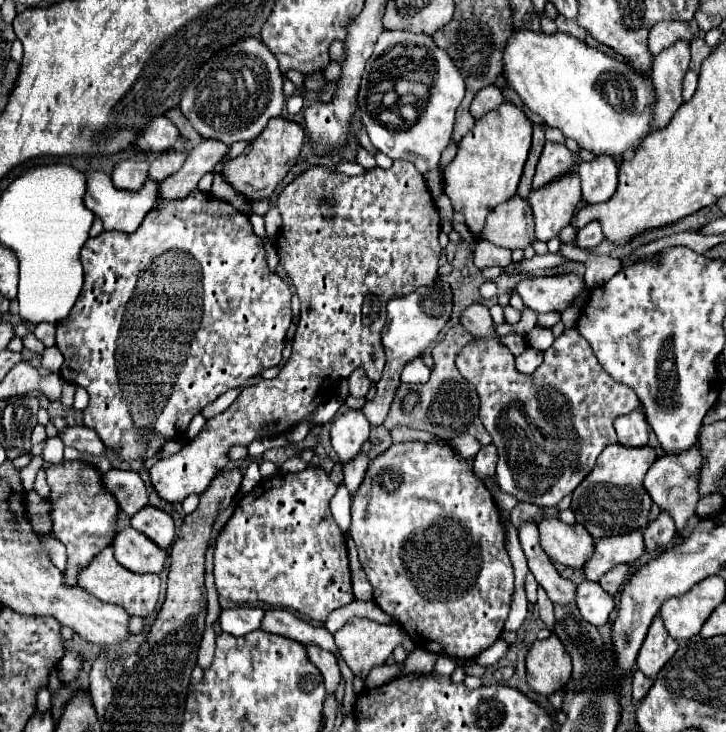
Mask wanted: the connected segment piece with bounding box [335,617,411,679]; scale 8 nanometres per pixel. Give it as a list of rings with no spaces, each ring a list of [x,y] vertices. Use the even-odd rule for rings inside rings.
[[[355,617],[355,619],[349,619],[349,621],[335,633],[335,645],[337,645],[337,649],[341,651],[345,663],[347,663],[349,669],[353,671],[353,675],[365,679],[373,667],[383,665],[383,663],[391,657],[391,653],[393,653],[393,649],[395,649],[397,645],[411,647],[411,639],[409,639],[395,623],[391,623],[391,625],[381,625],[381,623],[375,623],[375,621],[371,621],[371,619],[357,619],[357,617]]]

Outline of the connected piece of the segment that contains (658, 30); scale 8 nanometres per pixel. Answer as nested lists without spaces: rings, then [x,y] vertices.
[[[661,21],[655,27],[651,27],[651,31],[649,31],[649,41],[647,41],[649,53],[651,55],[661,53],[663,49],[671,47],[677,39],[691,41],[689,23],[683,23],[683,21]]]

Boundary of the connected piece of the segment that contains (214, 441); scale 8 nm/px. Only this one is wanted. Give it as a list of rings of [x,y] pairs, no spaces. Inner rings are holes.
[[[393,161],[391,169],[373,167],[363,175],[349,177],[325,167],[309,167],[297,175],[277,197],[277,209],[283,217],[283,225],[275,235],[275,247],[279,263],[285,267],[295,291],[301,299],[301,317],[297,333],[293,337],[293,351],[287,363],[281,367],[275,379],[261,379],[253,387],[245,387],[241,395],[221,415],[207,419],[201,433],[187,441],[181,451],[159,459],[151,469],[151,483],[161,499],[179,503],[187,495],[201,495],[207,483],[227,467],[229,449],[235,445],[249,447],[257,439],[285,435],[299,423],[313,417],[315,409],[333,399],[339,391],[339,383],[347,379],[355,369],[363,369],[371,383],[377,383],[385,367],[385,349],[381,343],[381,331],[387,323],[385,307],[393,297],[405,297],[421,285],[431,285],[437,277],[441,245],[441,217],[427,189],[425,177],[409,161]],[[327,205],[331,217],[321,215],[321,207]],[[367,295],[377,295],[381,309],[377,321],[365,327],[361,323],[361,307]]]

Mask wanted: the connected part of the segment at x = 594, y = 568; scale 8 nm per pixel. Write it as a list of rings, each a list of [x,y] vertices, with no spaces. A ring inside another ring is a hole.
[[[641,531],[627,533],[623,537],[603,537],[595,541],[595,553],[585,565],[585,577],[598,582],[609,569],[621,563],[635,563],[645,551]]]

